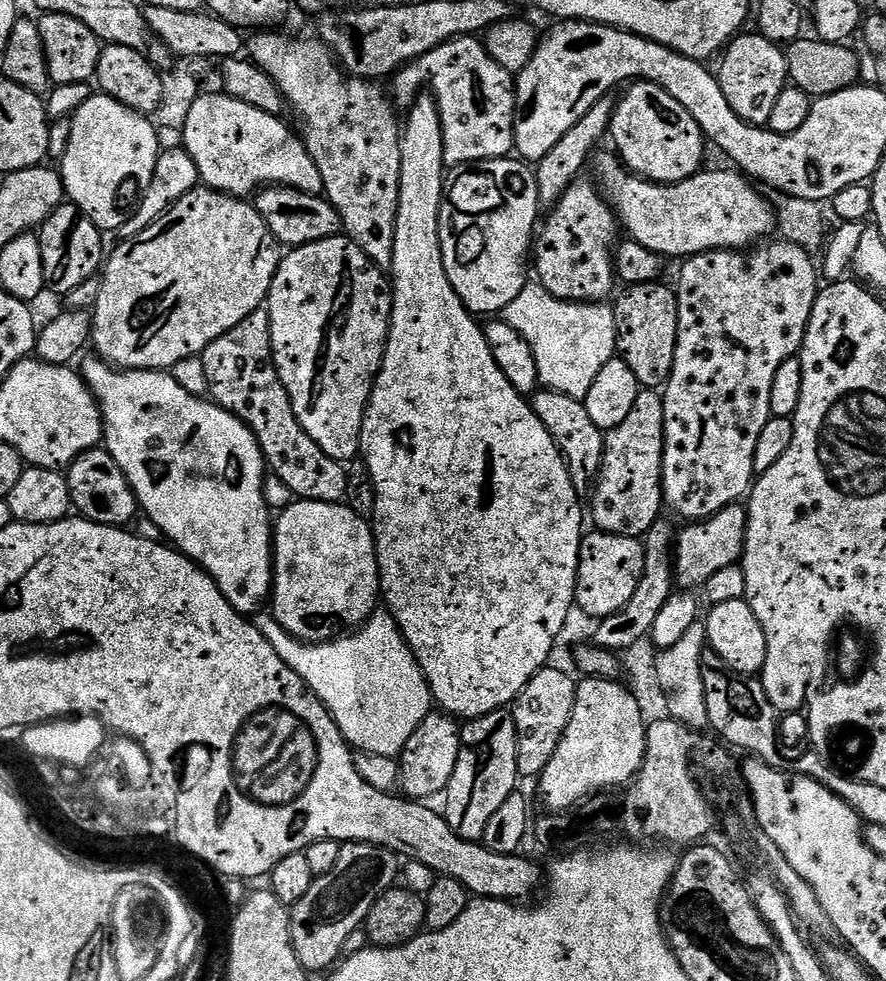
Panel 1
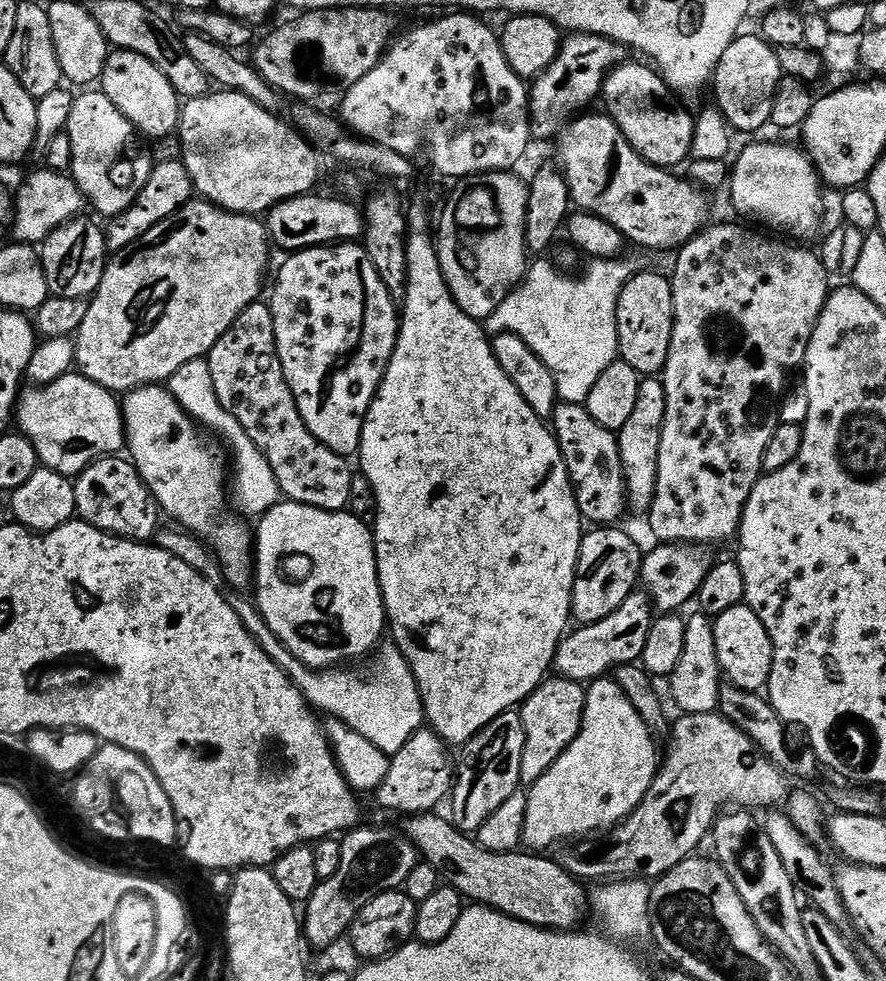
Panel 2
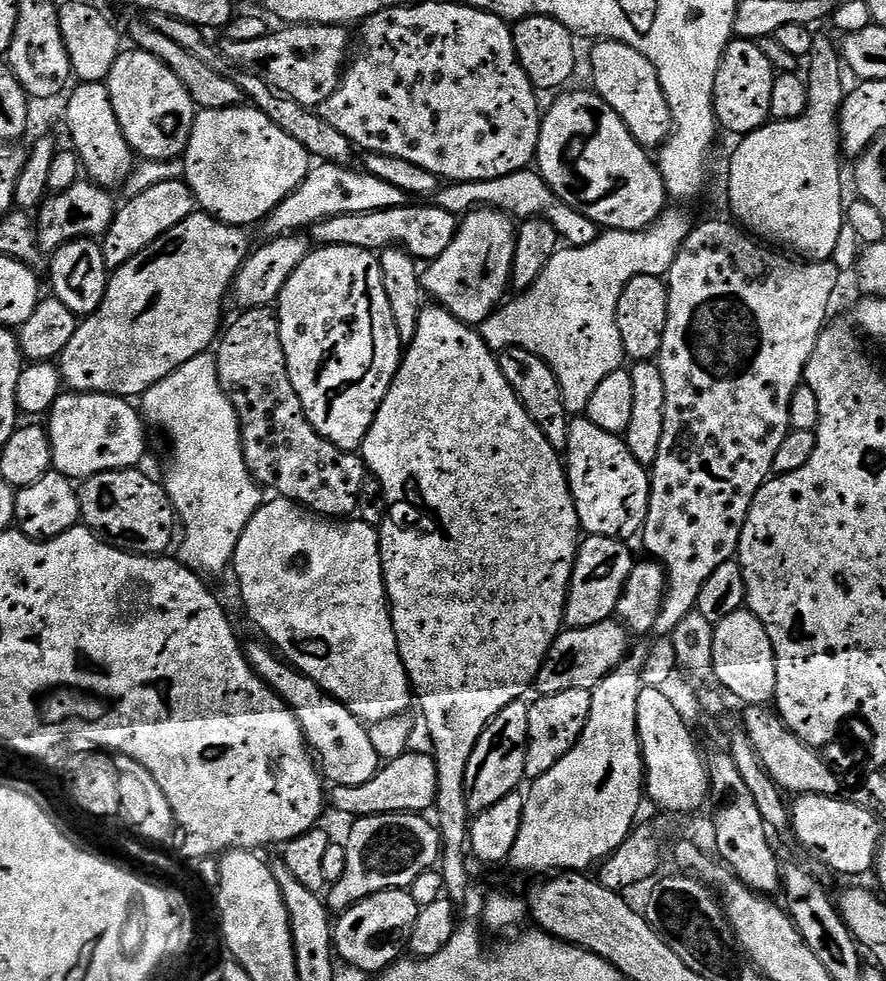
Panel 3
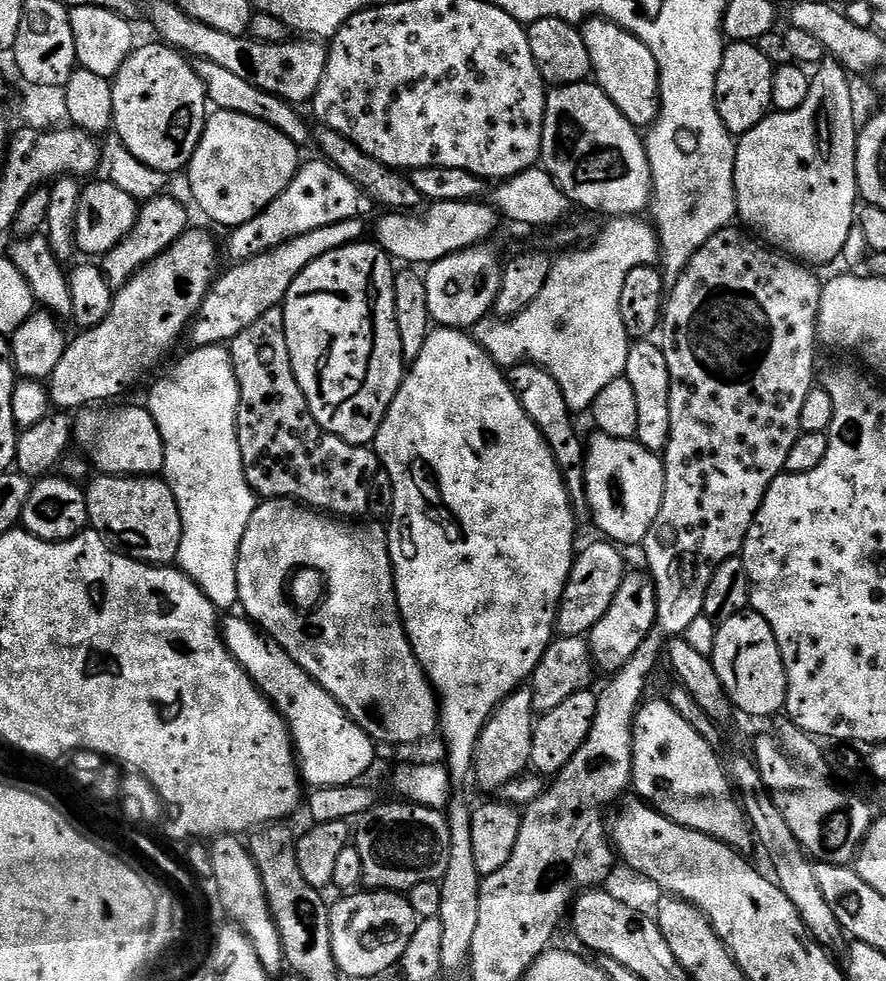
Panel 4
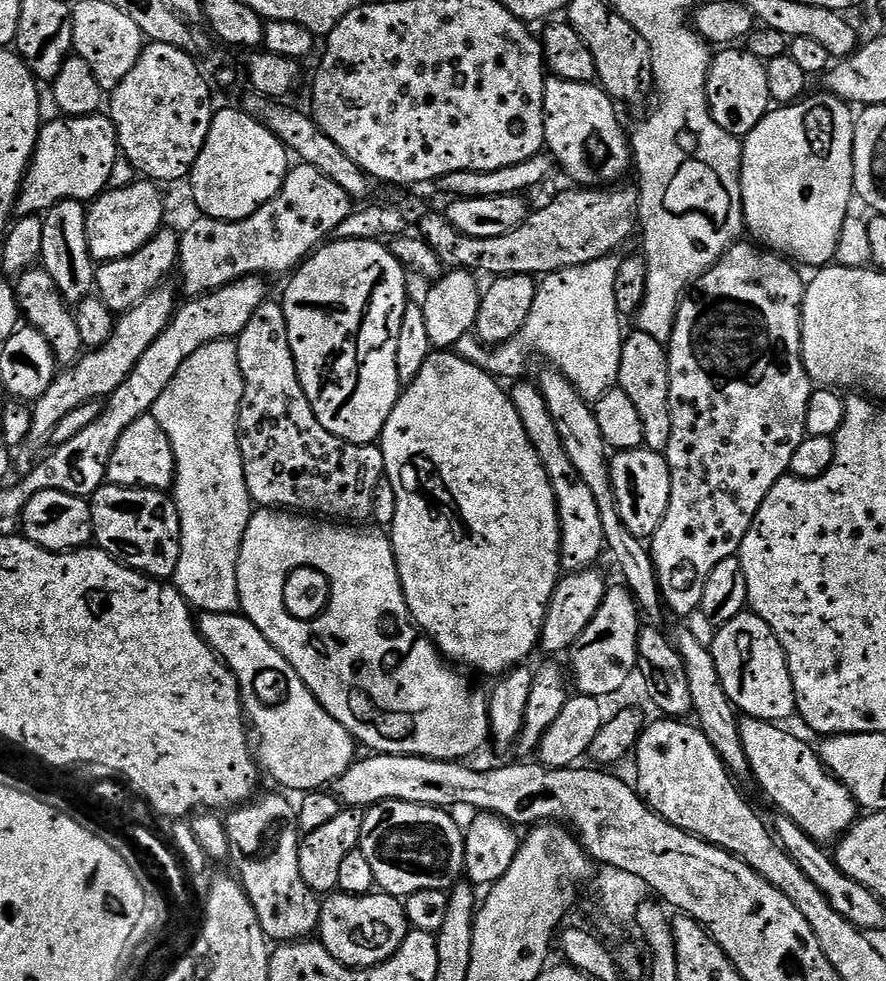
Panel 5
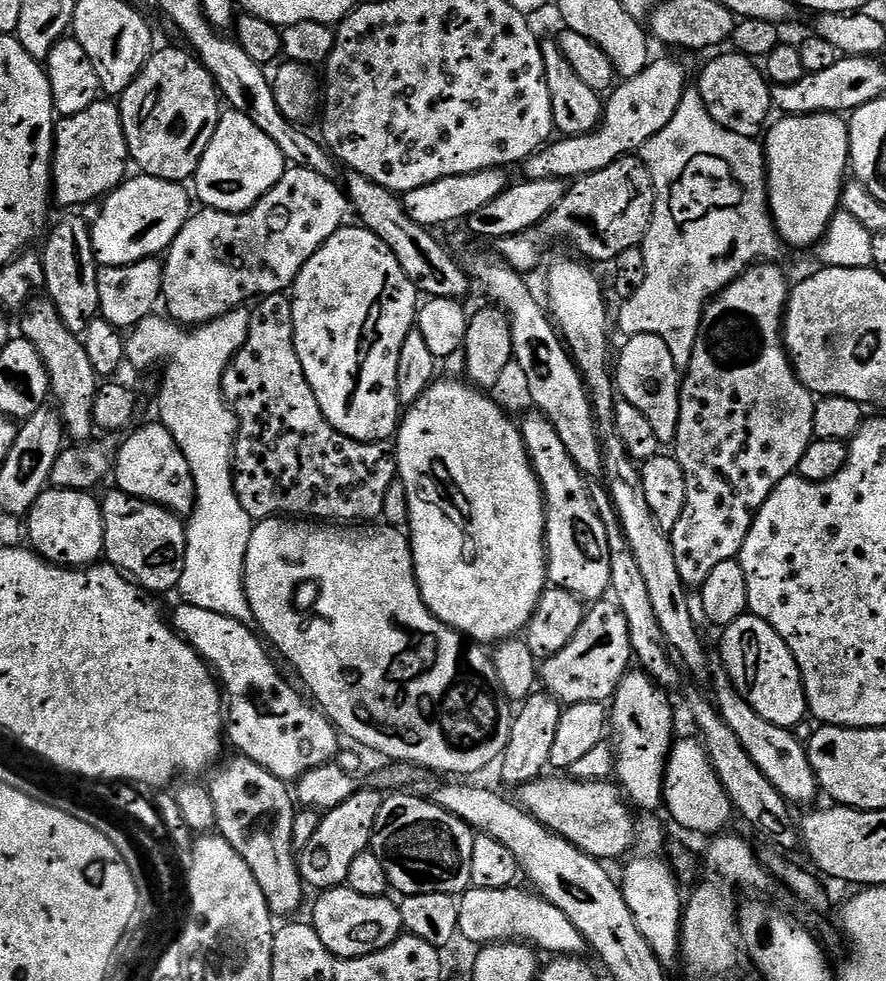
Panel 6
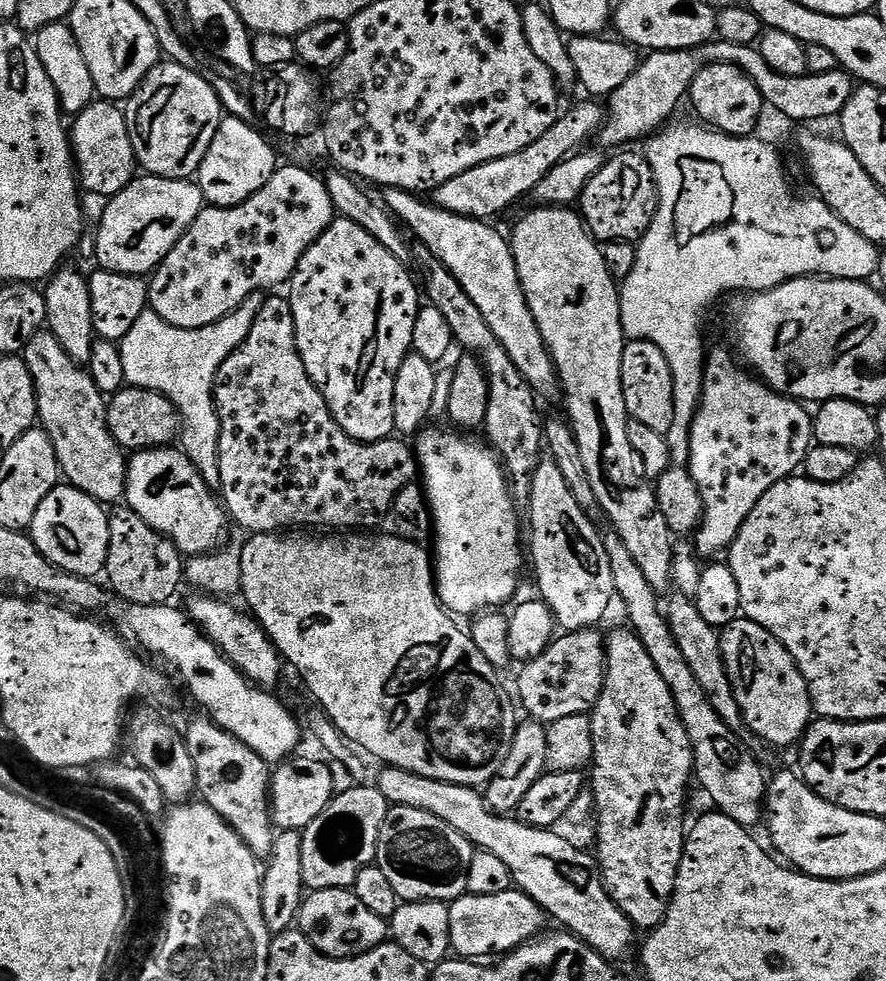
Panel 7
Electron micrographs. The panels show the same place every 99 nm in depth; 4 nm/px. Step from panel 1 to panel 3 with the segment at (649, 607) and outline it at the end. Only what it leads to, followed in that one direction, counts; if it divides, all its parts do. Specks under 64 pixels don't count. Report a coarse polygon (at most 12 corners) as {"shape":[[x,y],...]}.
{"shape":[[619,619],[561,631],[536,675],[542,696],[594,689],[617,671]]}

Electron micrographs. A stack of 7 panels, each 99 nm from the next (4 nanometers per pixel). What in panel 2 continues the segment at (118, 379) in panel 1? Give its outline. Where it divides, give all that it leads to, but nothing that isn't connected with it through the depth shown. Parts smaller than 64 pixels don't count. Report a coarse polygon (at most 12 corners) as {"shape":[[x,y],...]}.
{"shape":[[167,387],[123,397],[127,455],[165,517],[254,580],[230,460]]}

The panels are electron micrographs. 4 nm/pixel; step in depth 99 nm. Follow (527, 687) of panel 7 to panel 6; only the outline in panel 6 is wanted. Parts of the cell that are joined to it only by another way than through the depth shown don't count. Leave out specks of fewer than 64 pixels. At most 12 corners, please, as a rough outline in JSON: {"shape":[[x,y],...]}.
{"shape":[[611,599],[543,661],[564,706],[604,702],[633,660],[626,614]]}

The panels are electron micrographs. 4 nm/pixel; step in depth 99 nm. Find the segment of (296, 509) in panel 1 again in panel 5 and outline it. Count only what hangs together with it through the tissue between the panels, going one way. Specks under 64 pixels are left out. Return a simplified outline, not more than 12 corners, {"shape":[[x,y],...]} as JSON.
{"shape":[[261,507],[239,611],[368,750],[467,761],[387,531]]}

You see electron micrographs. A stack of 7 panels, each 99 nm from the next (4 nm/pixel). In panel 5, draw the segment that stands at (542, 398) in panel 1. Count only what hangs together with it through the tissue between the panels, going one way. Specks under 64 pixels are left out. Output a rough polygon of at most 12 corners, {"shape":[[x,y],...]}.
{"shape":[[647,446],[611,457],[622,522],[652,537],[670,506],[667,455]]}

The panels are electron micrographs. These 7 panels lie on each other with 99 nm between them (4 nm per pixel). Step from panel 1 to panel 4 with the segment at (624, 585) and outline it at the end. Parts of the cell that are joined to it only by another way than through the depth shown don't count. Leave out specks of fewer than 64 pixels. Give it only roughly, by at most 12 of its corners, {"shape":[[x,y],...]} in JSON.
{"shape":[[592,544],[572,561],[556,613],[579,636],[610,610],[626,569],[621,549]]}

